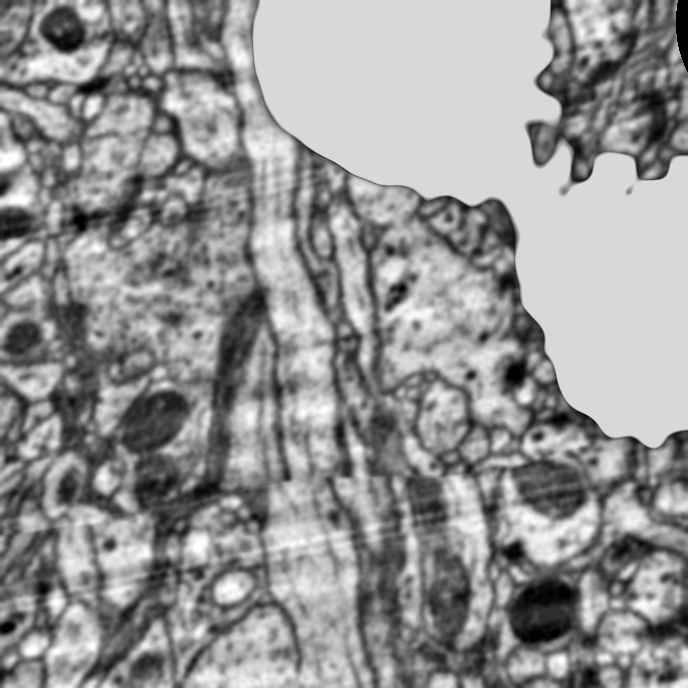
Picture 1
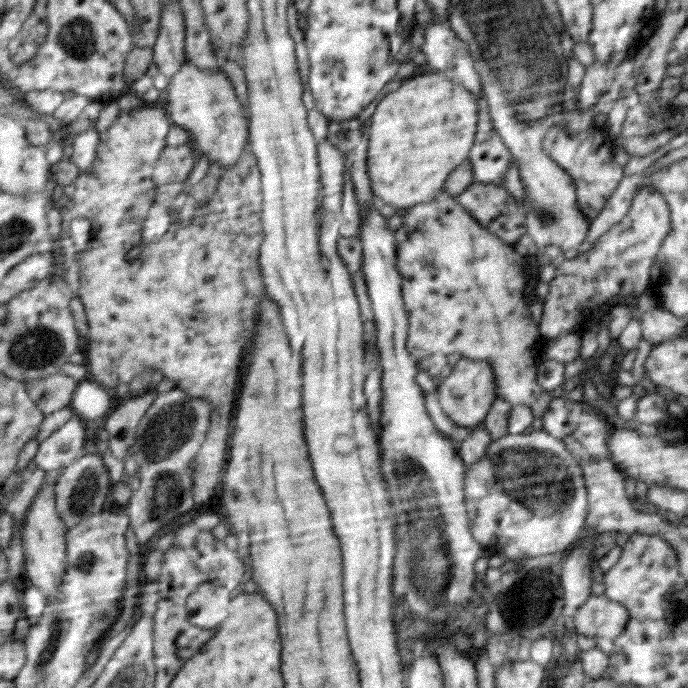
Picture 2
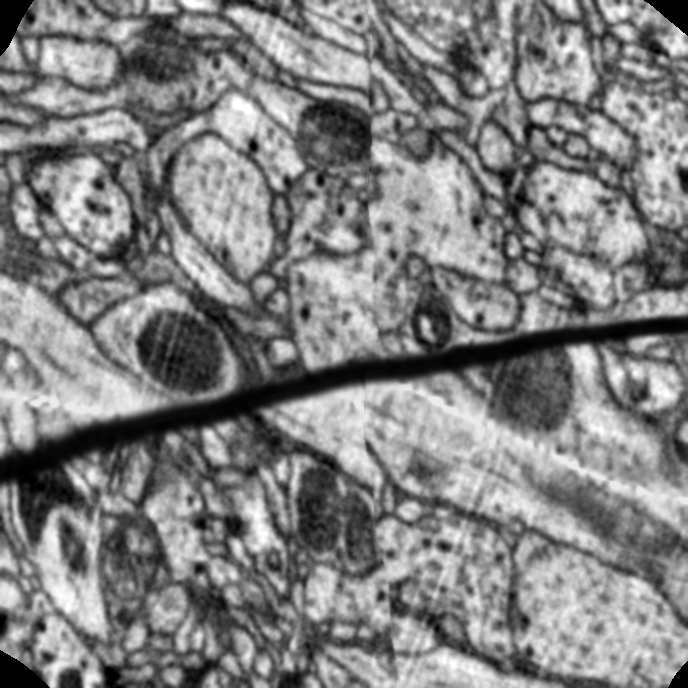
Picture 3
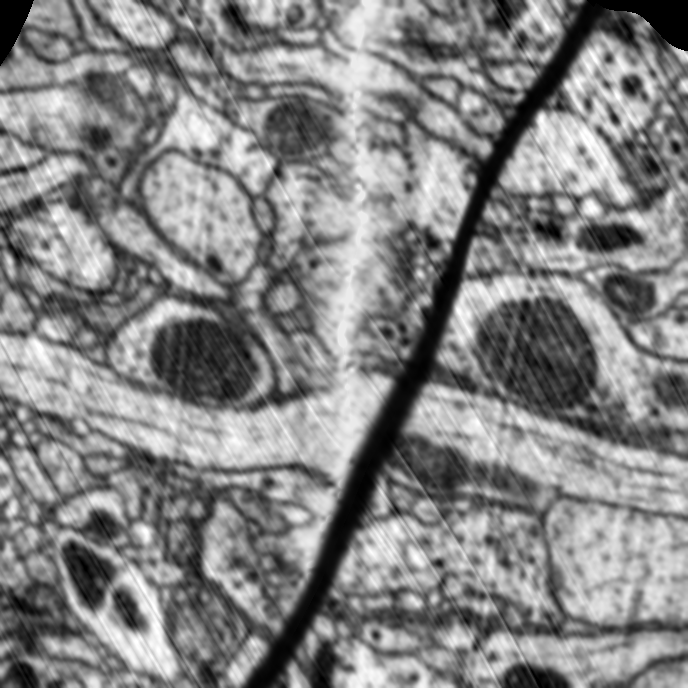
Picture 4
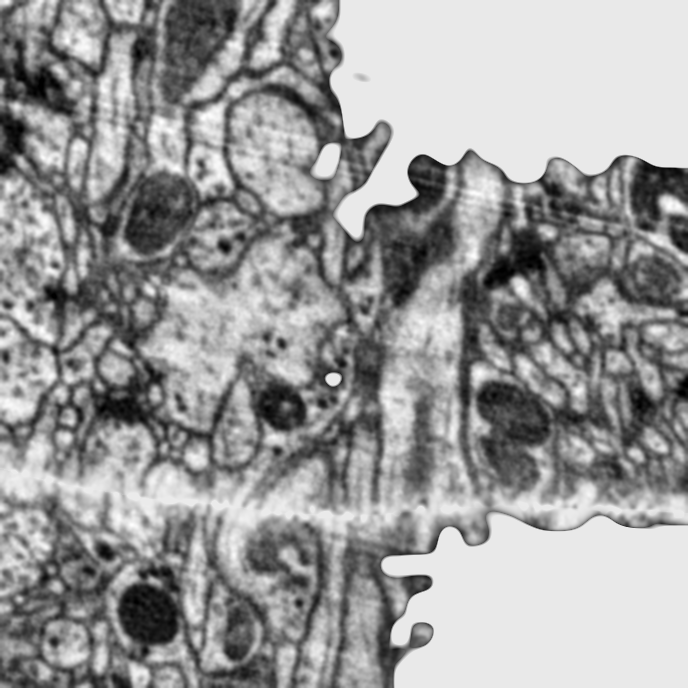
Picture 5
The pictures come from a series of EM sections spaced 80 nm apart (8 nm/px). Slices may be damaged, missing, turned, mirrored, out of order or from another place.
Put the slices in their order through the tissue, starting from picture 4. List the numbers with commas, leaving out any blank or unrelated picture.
4, 3, 5, 1, 2

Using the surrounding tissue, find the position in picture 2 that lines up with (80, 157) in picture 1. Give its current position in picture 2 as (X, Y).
(95, 168)

